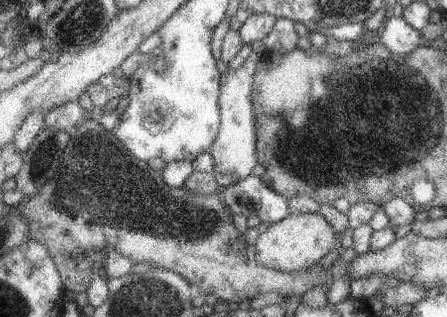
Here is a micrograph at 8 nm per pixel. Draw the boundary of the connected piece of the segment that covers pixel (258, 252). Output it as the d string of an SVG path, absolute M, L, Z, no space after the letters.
M318 212L288 214L258 234L253 244L255 261L266 268L286 273L306 271L328 251L337 248L338 239L339 236Z

